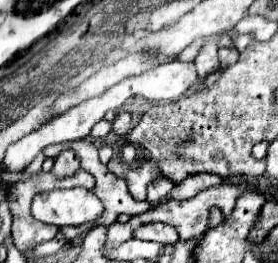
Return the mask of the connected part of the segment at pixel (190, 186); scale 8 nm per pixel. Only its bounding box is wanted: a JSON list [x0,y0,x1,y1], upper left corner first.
[167,173,245,199]

